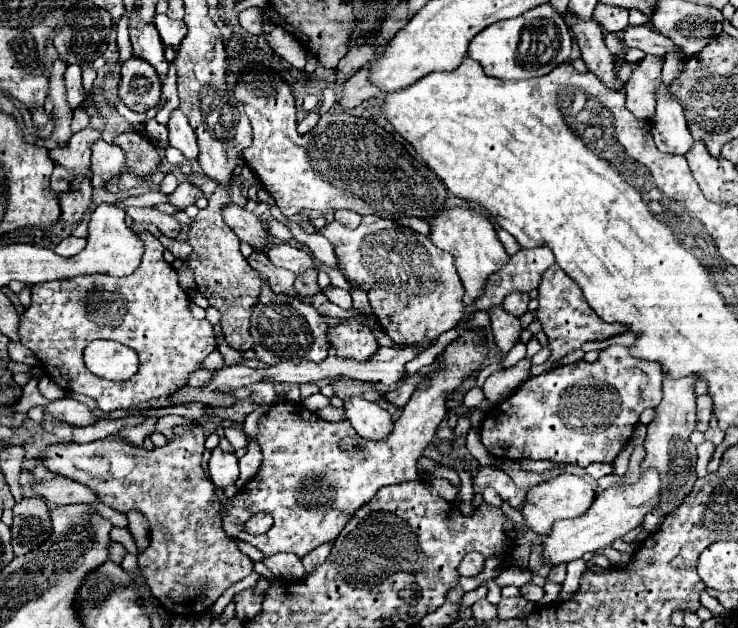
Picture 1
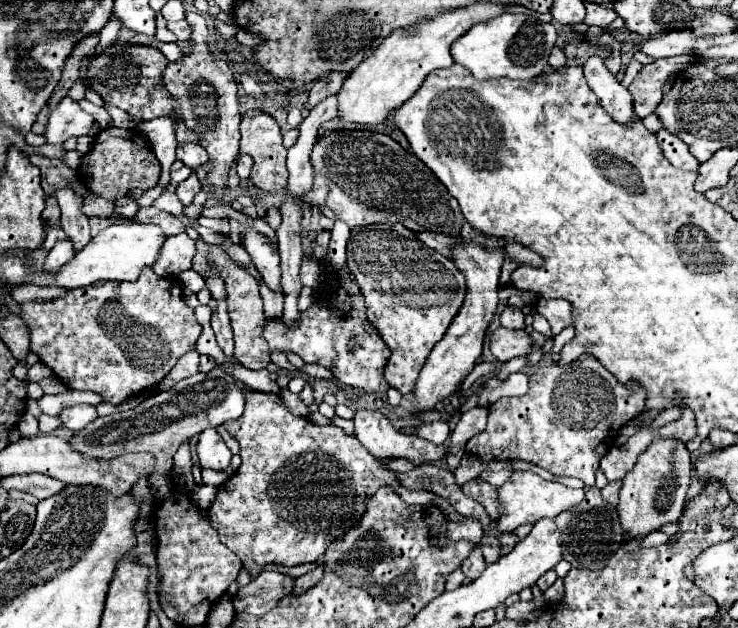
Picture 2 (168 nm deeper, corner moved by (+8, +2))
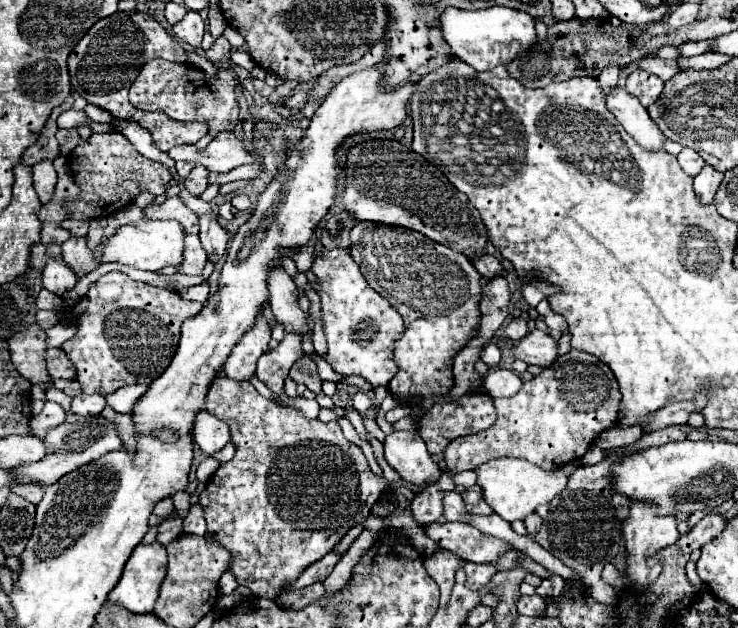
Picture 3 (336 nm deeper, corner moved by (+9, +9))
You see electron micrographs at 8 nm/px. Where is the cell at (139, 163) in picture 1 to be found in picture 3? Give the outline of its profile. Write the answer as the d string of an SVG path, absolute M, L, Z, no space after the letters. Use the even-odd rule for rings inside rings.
M92 134L88 140L80 140L70 158L70 168L80 188L80 196L66 202L68 218L72 220L94 220L110 216L112 212L128 206L140 192L150 192L154 196L162 194L168 180L172 178L170 170L164 164L144 158L136 148L120 134Z

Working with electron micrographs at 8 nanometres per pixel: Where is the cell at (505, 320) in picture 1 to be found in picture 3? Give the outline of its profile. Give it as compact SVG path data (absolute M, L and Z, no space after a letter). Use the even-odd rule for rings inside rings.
M532 330L520 342L514 342L514 352L526 364L536 364L540 368L550 368L554 358L558 358L558 342L546 332Z

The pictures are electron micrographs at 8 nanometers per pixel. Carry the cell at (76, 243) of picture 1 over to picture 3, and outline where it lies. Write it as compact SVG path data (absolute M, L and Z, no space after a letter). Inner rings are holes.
M50 260L42 272L42 282L44 282L44 288L50 290L52 294L64 296L76 286L76 274L64 262Z

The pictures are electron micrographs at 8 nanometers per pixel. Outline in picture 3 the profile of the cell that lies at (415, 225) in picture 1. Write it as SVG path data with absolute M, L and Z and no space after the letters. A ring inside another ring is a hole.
M482 256L482 258L478 258L478 260L472 260L472 264L478 268L478 272L486 278L486 280L492 280L492 278L496 278L496 276L504 276L504 268L502 268L502 264L494 258L494 256Z

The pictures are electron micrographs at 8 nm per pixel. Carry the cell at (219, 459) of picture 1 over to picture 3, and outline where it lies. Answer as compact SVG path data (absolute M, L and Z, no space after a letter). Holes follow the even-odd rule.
M202 410L196 416L192 434L194 434L194 442L200 446L200 450L206 456L212 456L214 452L222 450L230 440L230 432L226 428L226 422L218 420L214 414L210 414L206 410Z

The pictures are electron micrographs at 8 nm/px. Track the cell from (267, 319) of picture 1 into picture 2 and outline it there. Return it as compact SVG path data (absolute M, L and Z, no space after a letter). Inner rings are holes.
M343 267L337 272L330 274L338 280L326 280L325 290L331 294L338 294L327 303L314 303L310 309L301 311L297 325L287 325L283 317L277 319L267 319L263 335L269 339L269 351L281 351L281 353L295 353L299 355L305 363L319 363L323 367L333 367L335 377L339 379L341 385L345 387L357 387L367 393L381 393L387 391L389 385L383 379L383 367L389 357L389 347L383 343L379 333L367 333L363 329L363 323L367 321L365 315L365 303L359 293L359 287L349 273L347 267ZM339 284L339 285L338 285ZM355 339L353 349L349 349L349 341Z

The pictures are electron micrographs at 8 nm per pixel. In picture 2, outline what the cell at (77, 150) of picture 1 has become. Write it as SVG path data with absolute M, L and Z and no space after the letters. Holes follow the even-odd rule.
M73 185L57 189L55 197L57 197L59 207L61 207L61 229L73 241L75 251L79 251L91 241L89 217L83 215L83 211L81 211L83 199L79 195L75 195Z

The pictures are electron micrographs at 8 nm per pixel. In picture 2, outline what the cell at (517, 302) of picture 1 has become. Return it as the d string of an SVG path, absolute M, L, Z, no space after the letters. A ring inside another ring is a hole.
M505 305L505 309L499 315L499 321L503 327L509 327L509 329L523 329L525 327L523 325L523 311L513 305Z

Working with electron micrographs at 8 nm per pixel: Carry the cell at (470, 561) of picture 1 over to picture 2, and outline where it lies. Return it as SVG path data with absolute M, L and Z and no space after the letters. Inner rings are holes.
M475 547L475 549L471 551L471 555L461 563L461 571L463 571L465 577L469 577L469 579L477 579L477 577L483 573L485 567L487 567L487 563L485 563L479 547Z

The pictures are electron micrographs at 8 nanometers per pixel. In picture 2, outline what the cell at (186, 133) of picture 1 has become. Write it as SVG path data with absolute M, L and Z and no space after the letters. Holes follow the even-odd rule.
M179 143L177 159L183 161L183 165L187 165L189 169L193 169L193 167L207 163L207 151L203 151L203 147L199 143Z

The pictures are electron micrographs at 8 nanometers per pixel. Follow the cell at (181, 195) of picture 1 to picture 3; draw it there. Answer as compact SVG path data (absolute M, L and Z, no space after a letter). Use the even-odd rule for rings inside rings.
M198 164L198 166L188 174L188 178L184 180L184 186L186 186L194 196L200 196L200 194L208 188L208 170Z

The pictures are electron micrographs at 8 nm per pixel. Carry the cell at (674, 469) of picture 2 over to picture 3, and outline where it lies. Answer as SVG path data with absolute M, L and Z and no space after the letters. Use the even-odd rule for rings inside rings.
M632 502L630 504L630 518L624 522L624 540L626 540L626 576L630 580L632 588L646 588L646 584L652 584L658 578L658 572L662 572L662 564L654 560L654 552L672 546L680 532L676 530L676 518L674 516L656 516L654 504L644 502Z

